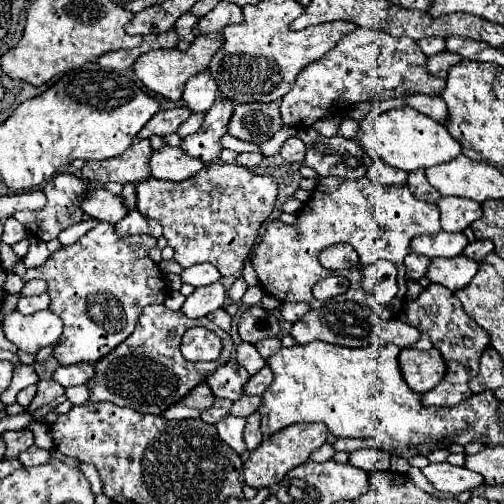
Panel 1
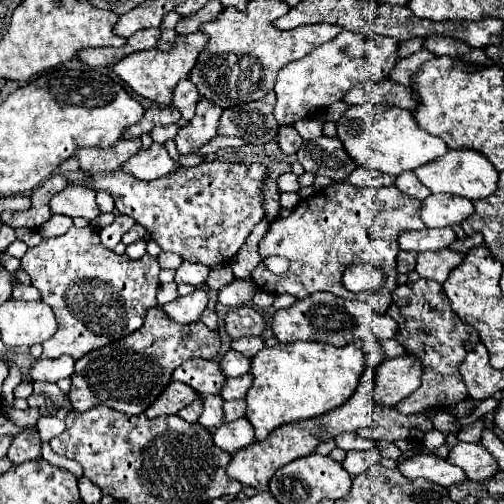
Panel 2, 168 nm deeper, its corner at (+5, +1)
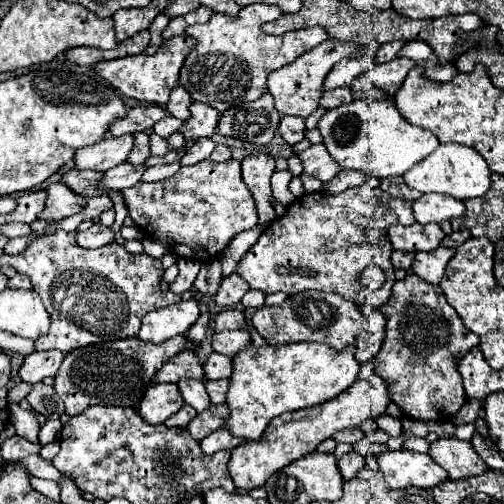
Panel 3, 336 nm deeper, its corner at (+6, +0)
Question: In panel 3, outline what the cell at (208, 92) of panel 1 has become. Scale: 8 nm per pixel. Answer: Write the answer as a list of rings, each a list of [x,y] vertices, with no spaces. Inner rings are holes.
[[[175,86],[175,90],[171,92],[171,98],[167,102],[167,110],[171,112],[171,116],[179,118],[179,120],[187,120],[189,118],[189,106],[191,106],[191,96],[183,86]]]

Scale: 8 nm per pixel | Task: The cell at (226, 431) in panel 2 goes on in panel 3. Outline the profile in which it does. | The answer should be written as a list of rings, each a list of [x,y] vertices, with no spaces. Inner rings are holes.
[[[223,428],[223,430],[215,430],[207,438],[203,438],[199,444],[205,454],[213,454],[217,450],[233,450],[235,446],[239,446],[243,442],[245,442],[243,438],[235,438],[227,428]]]

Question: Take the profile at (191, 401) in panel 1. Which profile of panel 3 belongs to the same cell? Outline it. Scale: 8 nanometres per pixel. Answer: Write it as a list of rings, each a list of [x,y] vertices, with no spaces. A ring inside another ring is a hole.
[[[153,384],[145,392],[145,398],[141,398],[141,406],[137,406],[137,412],[149,424],[163,424],[181,406],[183,398],[175,384]]]

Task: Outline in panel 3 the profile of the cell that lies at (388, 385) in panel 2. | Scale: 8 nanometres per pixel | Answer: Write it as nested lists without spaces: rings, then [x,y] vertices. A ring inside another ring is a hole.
[[[373,374],[367,382],[357,380],[349,390],[345,390],[341,396],[337,396],[329,402],[323,402],[323,404],[317,404],[317,406],[311,406],[311,408],[305,408],[305,410],[295,410],[295,412],[273,418],[273,422],[269,422],[265,434],[257,442],[255,440],[245,442],[245,444],[237,446],[231,452],[229,472],[231,472],[231,478],[233,478],[235,486],[239,490],[253,490],[253,488],[263,486],[271,474],[275,474],[283,466],[299,460],[301,456],[313,452],[323,440],[331,438],[337,430],[357,428],[357,426],[361,426],[363,420],[369,418],[369,414],[373,414],[371,418],[383,416],[389,402],[391,402],[391,398],[387,394],[385,380],[379,378],[379,374]],[[367,388],[369,388],[371,398],[375,398],[377,406],[369,406]]]

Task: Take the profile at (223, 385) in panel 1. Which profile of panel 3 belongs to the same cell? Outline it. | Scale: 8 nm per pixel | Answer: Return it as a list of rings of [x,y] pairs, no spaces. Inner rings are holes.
[[[183,350],[183,354],[177,354],[177,358],[171,358],[169,362],[165,362],[165,366],[161,366],[161,370],[157,370],[157,374],[153,376],[153,382],[173,382],[175,384],[181,378],[205,380],[201,368],[203,366],[199,358],[191,350]]]

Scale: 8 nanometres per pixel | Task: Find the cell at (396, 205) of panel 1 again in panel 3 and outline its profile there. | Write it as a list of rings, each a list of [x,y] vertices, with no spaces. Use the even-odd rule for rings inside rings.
[[[367,184],[359,188],[349,188],[341,194],[305,194],[301,198],[295,198],[295,202],[287,208],[287,212],[281,218],[275,218],[261,234],[261,238],[249,248],[249,252],[239,260],[235,274],[239,274],[251,288],[257,288],[265,294],[273,292],[285,292],[285,294],[297,294],[303,290],[321,290],[321,292],[335,292],[343,298],[349,298],[355,304],[361,304],[361,294],[357,292],[357,274],[363,270],[363,266],[377,264],[383,268],[387,280],[381,286],[381,292],[377,292],[381,304],[389,300],[391,286],[395,284],[395,270],[391,266],[391,244],[387,240],[385,230],[391,224],[413,224],[413,210],[409,200],[393,198],[381,188],[371,188]],[[369,224],[381,226],[383,236],[379,244],[371,244],[365,228]],[[279,268],[311,268],[317,274],[315,276],[301,276],[295,274],[279,274]]]

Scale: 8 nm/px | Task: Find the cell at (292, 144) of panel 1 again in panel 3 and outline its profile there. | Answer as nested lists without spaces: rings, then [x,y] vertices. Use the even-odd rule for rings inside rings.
[[[283,116],[281,124],[279,124],[279,134],[285,138],[287,144],[297,144],[303,140],[305,136],[305,122],[303,118],[297,116]]]

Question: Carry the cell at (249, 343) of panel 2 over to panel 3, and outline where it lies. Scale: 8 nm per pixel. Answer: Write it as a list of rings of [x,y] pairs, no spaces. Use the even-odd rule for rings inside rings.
[[[231,330],[231,332],[215,332],[213,334],[213,350],[223,354],[223,356],[229,356],[233,358],[237,354],[237,350],[245,348],[247,344],[251,342],[251,336],[249,332],[245,330]]]

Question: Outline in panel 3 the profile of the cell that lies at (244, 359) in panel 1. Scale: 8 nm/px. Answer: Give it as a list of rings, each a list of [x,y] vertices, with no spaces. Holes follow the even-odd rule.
[[[211,352],[207,362],[203,364],[203,370],[205,370],[205,380],[221,380],[221,378],[231,376],[233,364],[231,364],[231,358],[221,356],[217,352]]]

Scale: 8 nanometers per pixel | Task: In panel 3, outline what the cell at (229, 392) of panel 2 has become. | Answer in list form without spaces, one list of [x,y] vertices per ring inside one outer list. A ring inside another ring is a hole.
[[[211,380],[211,382],[205,384],[205,388],[207,388],[211,404],[225,404],[225,394],[229,390],[229,380],[217,380],[217,382]]]

